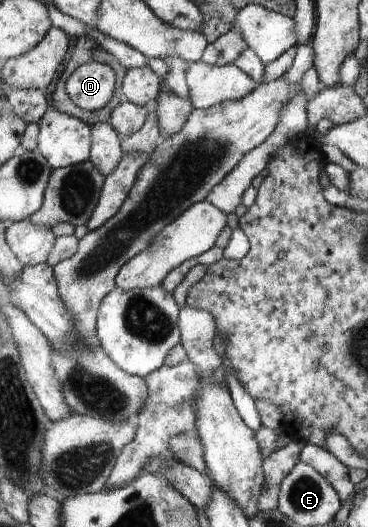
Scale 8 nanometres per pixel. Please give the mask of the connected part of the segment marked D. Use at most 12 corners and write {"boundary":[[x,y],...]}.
{"boundary":[[87,62],[70,75],[74,105],[98,111],[112,99],[116,73]]}

